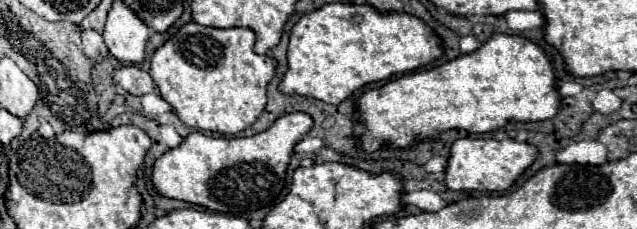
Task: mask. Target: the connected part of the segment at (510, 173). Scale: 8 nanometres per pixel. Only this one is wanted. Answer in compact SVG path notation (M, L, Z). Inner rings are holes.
M462 138L452 144L448 168L446 168L446 186L450 190L474 190L474 192L504 192L508 190L520 174L536 160L538 150L534 144L520 144L512 138L504 140L486 140L486 138Z

